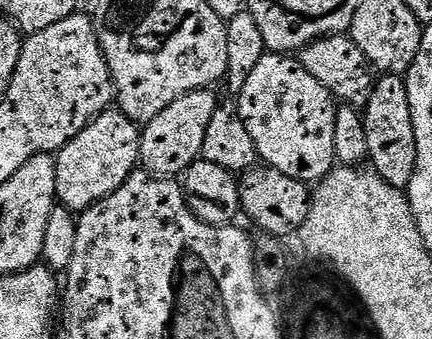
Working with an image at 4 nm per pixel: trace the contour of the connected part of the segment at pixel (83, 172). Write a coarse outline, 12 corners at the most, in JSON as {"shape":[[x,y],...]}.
{"shape":[[109,108],[55,155],[59,205],[83,212],[141,161],[141,127]]}

